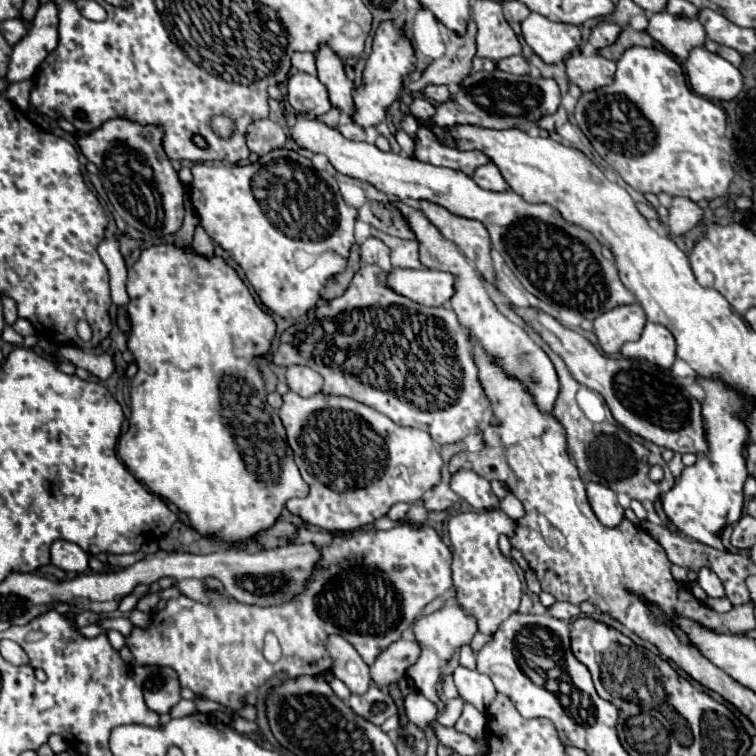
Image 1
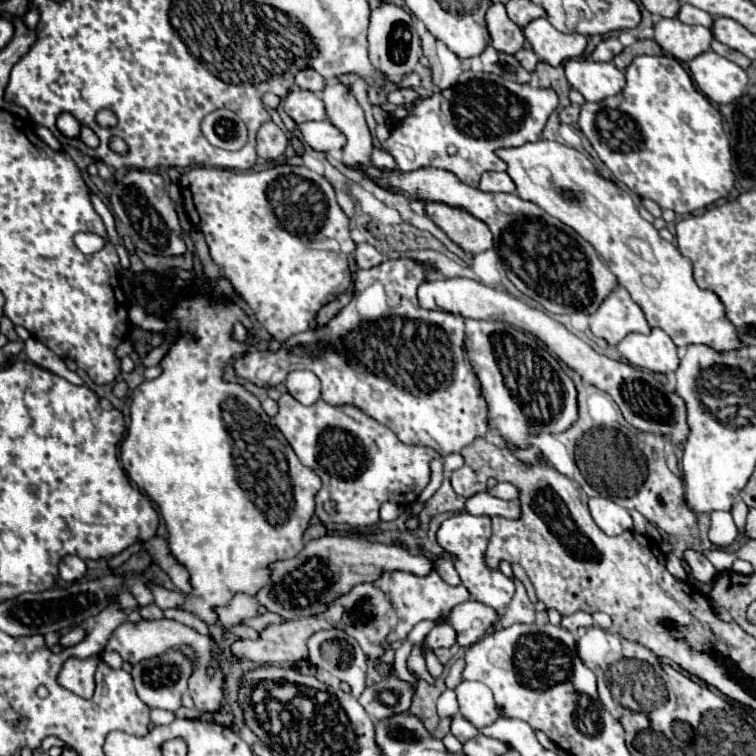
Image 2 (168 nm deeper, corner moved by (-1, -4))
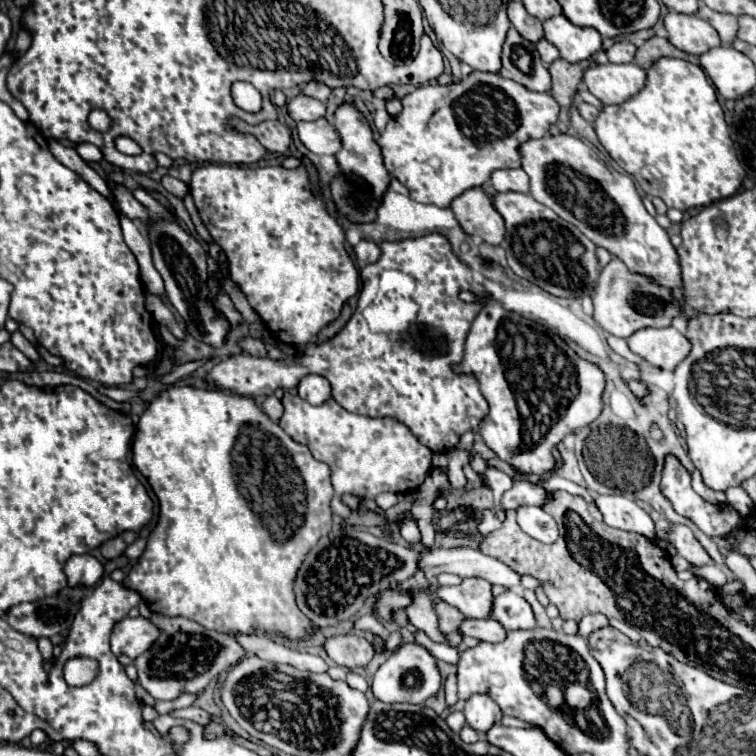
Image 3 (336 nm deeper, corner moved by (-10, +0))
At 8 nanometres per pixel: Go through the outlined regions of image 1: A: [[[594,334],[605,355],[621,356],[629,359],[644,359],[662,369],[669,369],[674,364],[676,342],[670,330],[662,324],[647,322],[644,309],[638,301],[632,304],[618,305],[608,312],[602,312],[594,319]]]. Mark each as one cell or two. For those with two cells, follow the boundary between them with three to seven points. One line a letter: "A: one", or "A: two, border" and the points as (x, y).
A: two, border (647, 322), (636, 339), (627, 341), (619, 349), (619, 354)

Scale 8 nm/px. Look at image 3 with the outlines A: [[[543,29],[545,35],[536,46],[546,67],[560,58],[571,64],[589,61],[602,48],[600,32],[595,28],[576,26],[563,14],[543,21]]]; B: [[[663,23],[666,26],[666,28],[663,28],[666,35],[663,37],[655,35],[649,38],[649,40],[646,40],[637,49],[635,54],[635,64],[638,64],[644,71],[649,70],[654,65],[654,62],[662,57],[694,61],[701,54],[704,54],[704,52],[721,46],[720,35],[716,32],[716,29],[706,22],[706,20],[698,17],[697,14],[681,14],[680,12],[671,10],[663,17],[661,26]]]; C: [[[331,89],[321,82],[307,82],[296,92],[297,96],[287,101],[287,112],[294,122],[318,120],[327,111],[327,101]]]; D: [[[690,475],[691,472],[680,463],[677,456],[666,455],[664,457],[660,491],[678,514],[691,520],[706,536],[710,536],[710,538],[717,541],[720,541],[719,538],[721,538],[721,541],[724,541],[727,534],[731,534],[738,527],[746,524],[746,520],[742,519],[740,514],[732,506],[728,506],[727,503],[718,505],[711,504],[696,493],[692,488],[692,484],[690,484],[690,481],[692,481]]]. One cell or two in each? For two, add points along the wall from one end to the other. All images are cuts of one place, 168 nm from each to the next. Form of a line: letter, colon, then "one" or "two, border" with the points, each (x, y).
A: two, border (543, 37), (559, 51), (560, 57)
B: two, border (665, 35), (674, 45), (690, 53), (695, 58)
C: two, border (298, 91), (321, 101), (325, 105)
D: one

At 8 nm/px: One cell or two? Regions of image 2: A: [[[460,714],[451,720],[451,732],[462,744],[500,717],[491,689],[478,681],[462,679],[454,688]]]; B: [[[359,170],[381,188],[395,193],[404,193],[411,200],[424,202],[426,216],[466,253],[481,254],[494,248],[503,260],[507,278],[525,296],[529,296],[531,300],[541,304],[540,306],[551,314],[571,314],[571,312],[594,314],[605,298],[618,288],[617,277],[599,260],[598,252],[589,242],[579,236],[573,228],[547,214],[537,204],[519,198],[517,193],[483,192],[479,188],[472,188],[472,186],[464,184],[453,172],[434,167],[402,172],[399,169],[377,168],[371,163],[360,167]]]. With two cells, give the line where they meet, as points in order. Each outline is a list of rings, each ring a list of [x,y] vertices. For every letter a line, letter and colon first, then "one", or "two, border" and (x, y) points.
A: two, border (459, 714), (468, 719), (479, 731)
B: two, border (425, 203), (427, 201), (439, 201), (468, 211), (490, 229), (494, 247)

